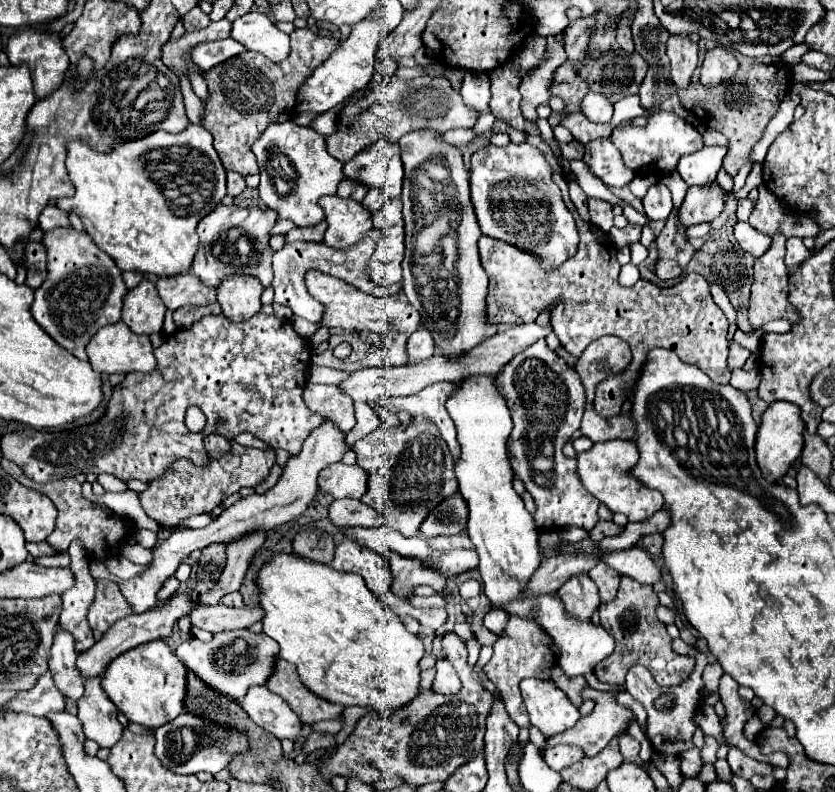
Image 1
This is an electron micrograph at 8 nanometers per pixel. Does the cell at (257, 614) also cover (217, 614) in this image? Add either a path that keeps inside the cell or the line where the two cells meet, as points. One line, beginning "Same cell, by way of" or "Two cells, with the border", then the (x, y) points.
Same cell, by way of (236, 621)

